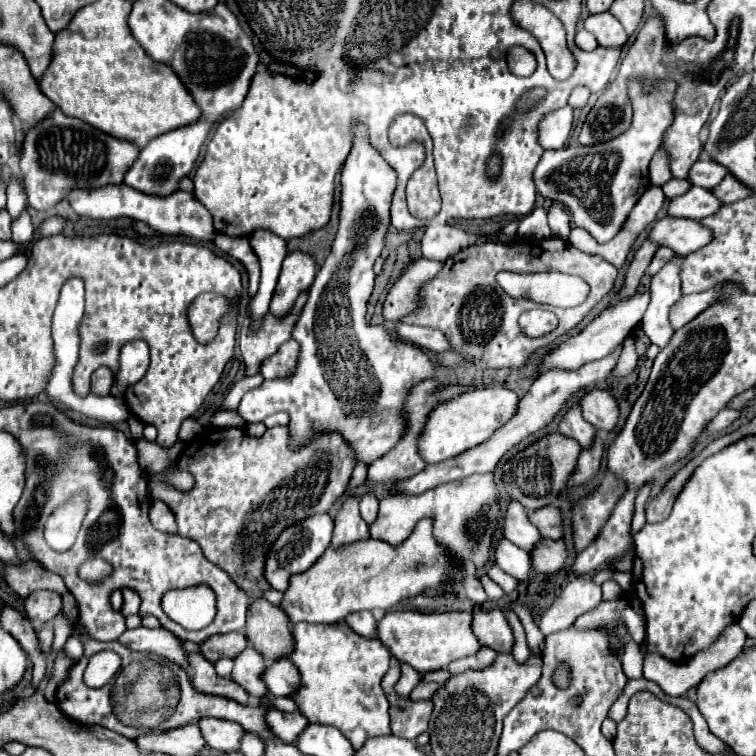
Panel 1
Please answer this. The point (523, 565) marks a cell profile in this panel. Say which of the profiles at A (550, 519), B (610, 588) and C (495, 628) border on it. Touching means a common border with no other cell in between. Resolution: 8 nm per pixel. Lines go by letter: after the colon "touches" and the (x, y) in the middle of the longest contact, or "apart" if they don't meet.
A: apart
B: apart
C: apart

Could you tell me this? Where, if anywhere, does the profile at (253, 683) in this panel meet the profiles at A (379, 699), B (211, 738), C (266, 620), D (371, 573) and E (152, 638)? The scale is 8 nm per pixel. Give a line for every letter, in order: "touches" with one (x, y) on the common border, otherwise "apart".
A: apart
B: apart
C: touches (259, 653)
D: apart
E: apart

